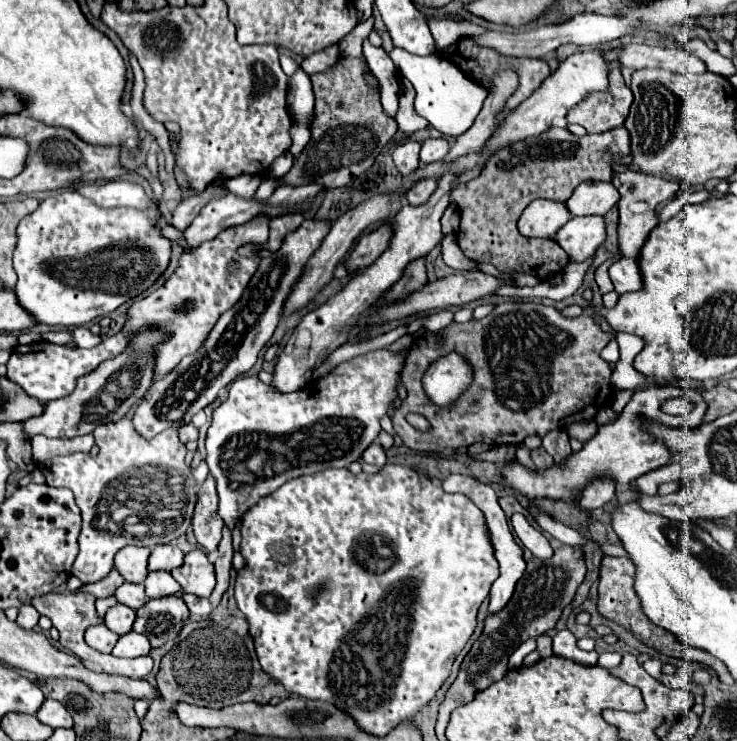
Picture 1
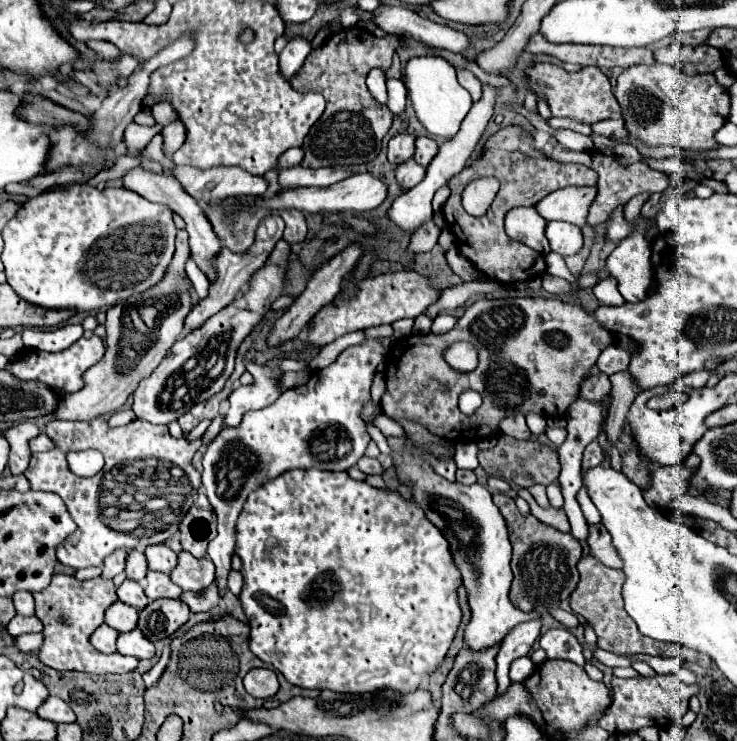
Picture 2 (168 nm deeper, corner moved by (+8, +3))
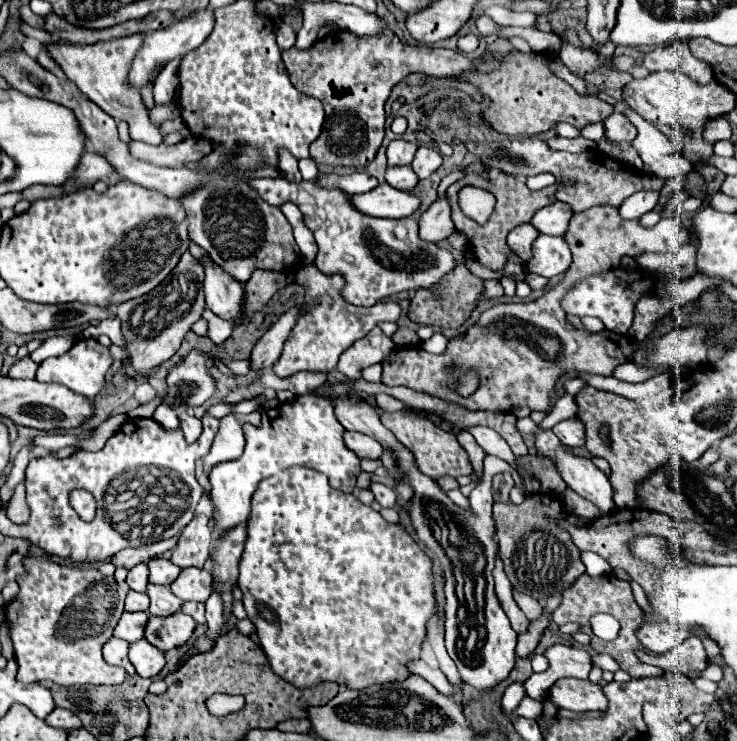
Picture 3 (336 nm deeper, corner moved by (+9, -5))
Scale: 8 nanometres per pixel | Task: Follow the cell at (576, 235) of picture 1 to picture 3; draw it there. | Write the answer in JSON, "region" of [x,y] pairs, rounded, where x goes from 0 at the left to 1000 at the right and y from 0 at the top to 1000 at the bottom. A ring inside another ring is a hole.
{"region":[[[733,316],[722,329],[722,351],[716,354],[716,367],[727,367],[738,375],[757,372],[776,356],[773,335],[763,318]]]}

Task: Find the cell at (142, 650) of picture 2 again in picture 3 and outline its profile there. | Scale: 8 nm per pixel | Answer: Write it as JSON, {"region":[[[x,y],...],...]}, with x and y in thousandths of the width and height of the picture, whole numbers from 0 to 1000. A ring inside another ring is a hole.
{"region":[[[190,864],[176,872],[176,893],[182,896],[187,912],[193,915],[209,915],[223,901],[223,880],[212,872],[201,869],[198,864]]]}

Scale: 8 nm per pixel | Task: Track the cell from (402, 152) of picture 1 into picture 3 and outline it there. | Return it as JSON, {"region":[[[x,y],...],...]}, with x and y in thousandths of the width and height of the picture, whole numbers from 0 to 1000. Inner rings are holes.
{"region":[[[532,189],[524,200],[526,211],[526,224],[543,224],[543,221],[556,221],[562,216],[562,208],[567,202],[564,192],[551,192],[551,189]]]}

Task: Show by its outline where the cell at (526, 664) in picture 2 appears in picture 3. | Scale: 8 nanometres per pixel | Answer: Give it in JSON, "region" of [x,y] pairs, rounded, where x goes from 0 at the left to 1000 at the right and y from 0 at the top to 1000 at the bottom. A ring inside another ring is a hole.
{"region":[[[692,923],[689,928],[687,928],[687,934],[684,934],[684,942],[681,942],[681,958],[692,966],[692,969],[697,969],[695,966],[695,958],[706,950],[706,945],[714,939],[714,934],[711,934],[711,923]]]}

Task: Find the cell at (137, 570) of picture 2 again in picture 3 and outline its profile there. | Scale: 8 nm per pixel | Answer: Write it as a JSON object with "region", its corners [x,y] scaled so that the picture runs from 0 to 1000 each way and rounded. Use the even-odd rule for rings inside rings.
{"region":[[[185,761],[176,772],[174,772],[174,780],[171,780],[174,791],[185,799],[198,799],[198,791],[201,791],[201,764],[198,761]]]}

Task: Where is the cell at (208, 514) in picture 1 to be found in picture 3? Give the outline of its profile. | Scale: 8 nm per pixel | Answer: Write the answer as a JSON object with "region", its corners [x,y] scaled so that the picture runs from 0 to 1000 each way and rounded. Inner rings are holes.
{"region":[[[263,696],[261,704],[247,715],[244,729],[236,740],[233,758],[244,767],[255,764],[277,764],[277,758],[285,753],[285,713],[282,713],[282,699],[280,696]]]}

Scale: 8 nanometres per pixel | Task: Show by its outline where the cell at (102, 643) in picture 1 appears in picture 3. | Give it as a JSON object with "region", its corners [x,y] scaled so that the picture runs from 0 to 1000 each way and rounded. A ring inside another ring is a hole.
{"region":[[[152,861],[141,872],[141,891],[147,896],[155,896],[155,899],[168,901],[175,911],[182,911],[185,904],[182,904],[182,899],[174,891],[174,874],[176,874],[174,866],[160,864],[160,861]]]}

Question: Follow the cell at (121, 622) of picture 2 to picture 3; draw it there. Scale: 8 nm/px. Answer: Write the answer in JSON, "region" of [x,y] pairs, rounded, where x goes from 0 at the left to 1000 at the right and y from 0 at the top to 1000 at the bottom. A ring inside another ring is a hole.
{"region":[[[168,826],[168,831],[163,834],[155,858],[166,861],[171,866],[187,866],[195,861],[195,842],[201,842],[201,829],[198,826],[187,826],[187,829],[176,829]]]}

